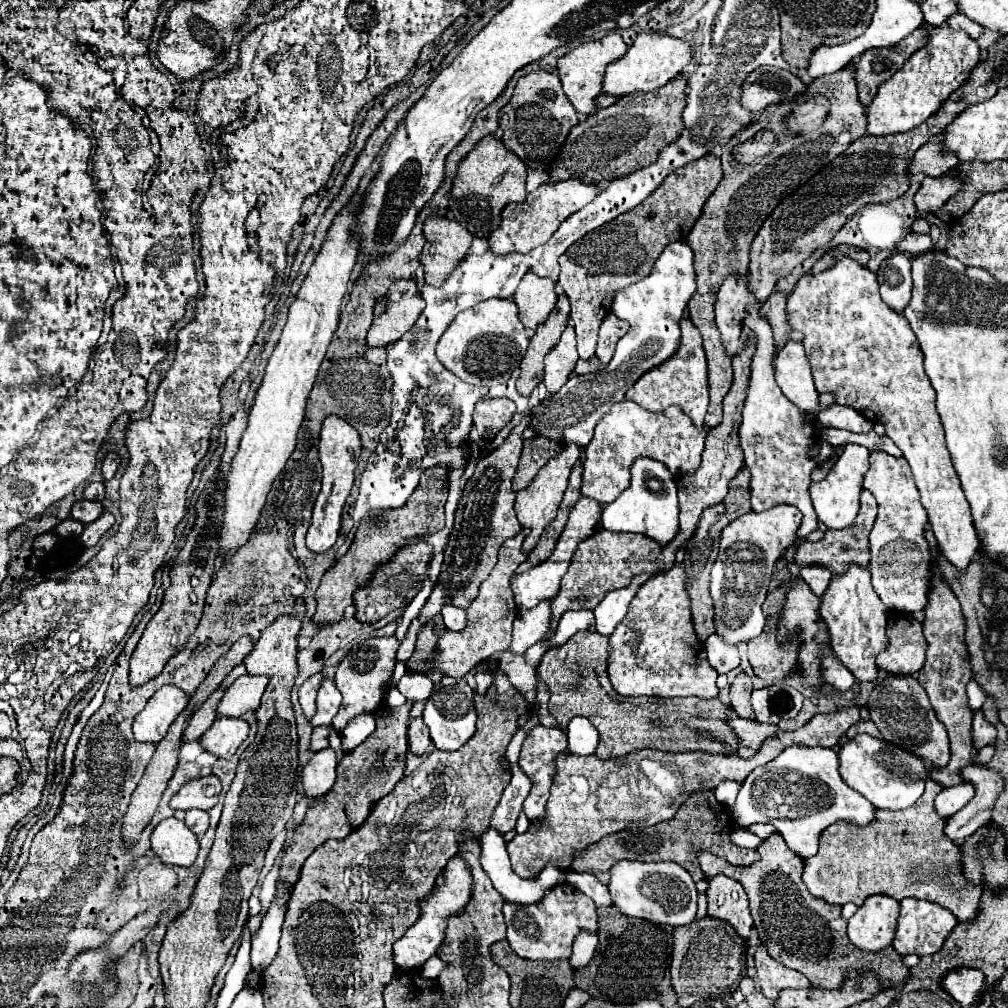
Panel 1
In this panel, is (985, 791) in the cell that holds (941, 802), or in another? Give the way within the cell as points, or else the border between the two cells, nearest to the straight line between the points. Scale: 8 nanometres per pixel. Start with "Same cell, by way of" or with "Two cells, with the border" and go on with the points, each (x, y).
Two cells, with the border (948, 818), (954, 816), (956, 813), (958, 813), (958, 811), (961, 811), (974, 798), (974, 785), (965, 782)

